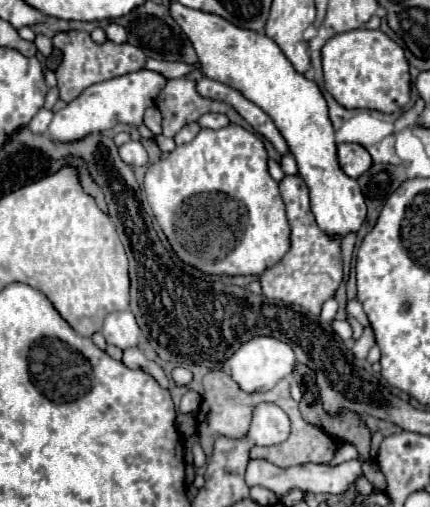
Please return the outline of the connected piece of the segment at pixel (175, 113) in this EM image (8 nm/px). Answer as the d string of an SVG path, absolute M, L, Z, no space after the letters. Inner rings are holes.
M169 79L157 97L157 107L163 115L163 135L173 139L185 125L197 121L205 113L227 113L229 105L203 99L195 91L195 81Z

